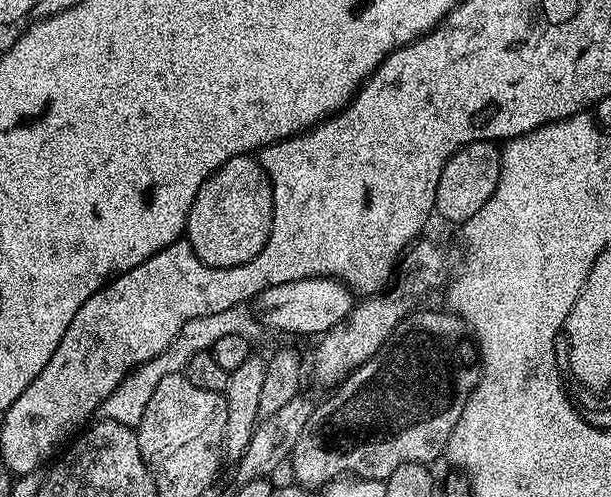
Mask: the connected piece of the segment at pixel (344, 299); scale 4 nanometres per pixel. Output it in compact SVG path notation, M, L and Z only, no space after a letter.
M306 278L265 288L265 292L254 299L253 310L266 329L268 326L271 330L284 330L287 334L322 336L347 319L356 304L356 295L347 283L337 278Z

